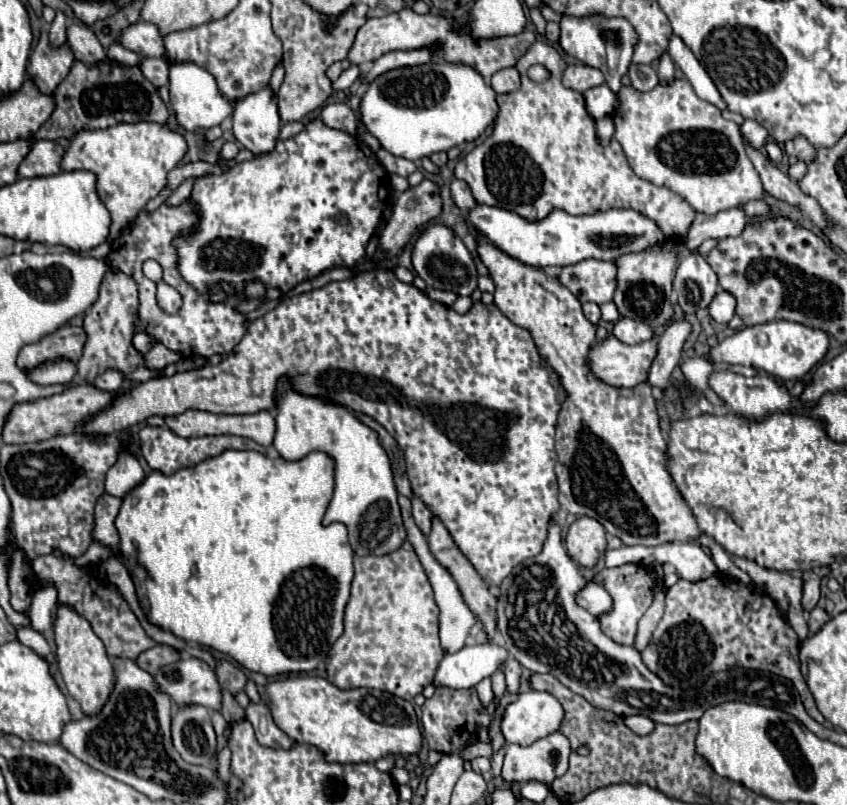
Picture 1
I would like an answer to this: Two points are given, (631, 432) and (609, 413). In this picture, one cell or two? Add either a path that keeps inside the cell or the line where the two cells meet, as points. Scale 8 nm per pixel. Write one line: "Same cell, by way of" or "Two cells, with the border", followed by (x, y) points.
Same cell, by way of (631, 431), (613, 425)

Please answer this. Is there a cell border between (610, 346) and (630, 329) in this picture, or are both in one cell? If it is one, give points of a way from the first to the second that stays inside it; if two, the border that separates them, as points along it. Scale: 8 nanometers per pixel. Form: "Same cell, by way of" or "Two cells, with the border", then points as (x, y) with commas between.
Two cells, with the border (611, 333), (620, 342), (631, 345), (647, 342), (657, 337)

